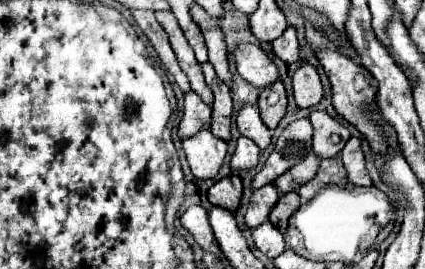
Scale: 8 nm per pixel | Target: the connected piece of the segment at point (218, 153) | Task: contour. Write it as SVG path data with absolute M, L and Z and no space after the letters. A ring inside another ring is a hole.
M208 129L198 131L194 137L182 139L184 155L188 159L188 165L198 179L210 179L218 173L224 157L226 157L226 143L222 139L216 139Z

